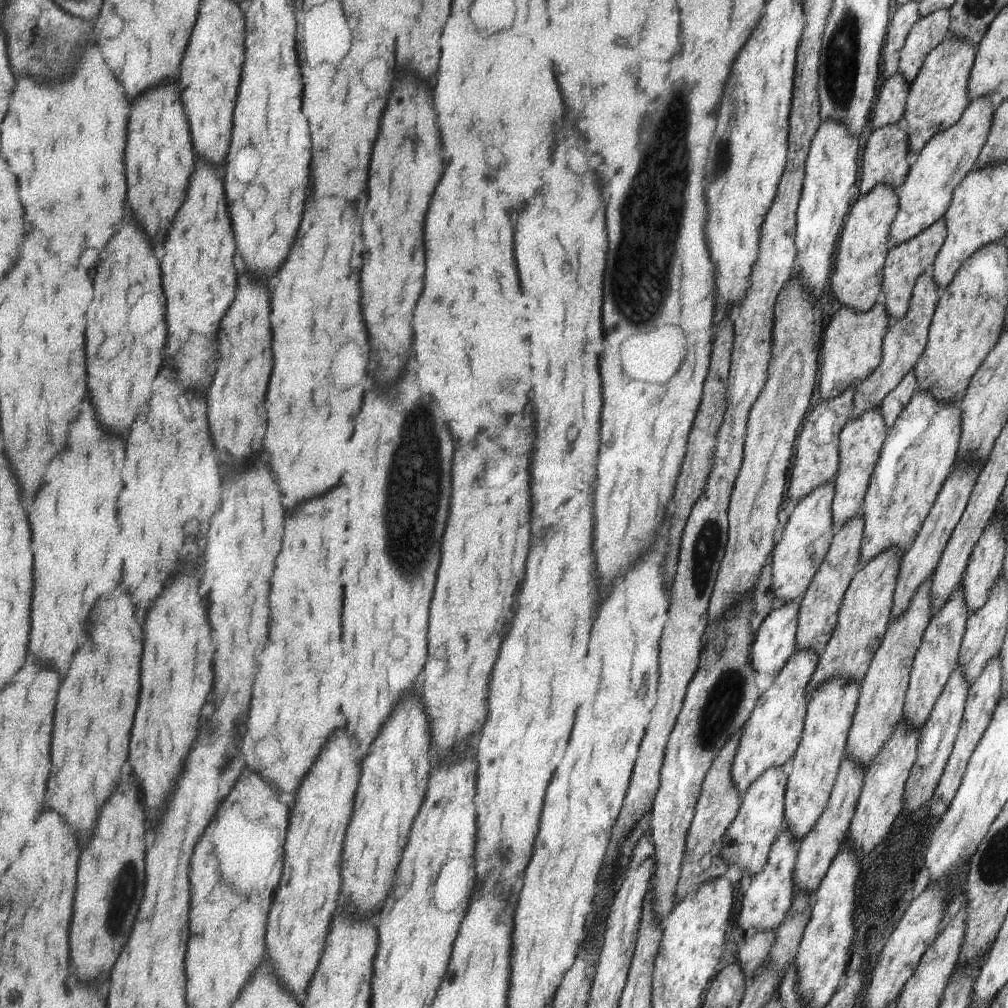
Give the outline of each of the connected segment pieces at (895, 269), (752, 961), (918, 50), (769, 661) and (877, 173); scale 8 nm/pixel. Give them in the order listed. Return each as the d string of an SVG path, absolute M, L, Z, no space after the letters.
M941 217L935 221L935 224L931 224L929 228L920 232L911 240L898 244L886 252L885 262L883 263L883 268L881 268L880 301L884 304L883 308L885 308L885 312L887 312L892 321L899 320L902 316L905 316L915 279L931 268L935 255L939 252L943 240L945 240L945 234L945 223L943 222L943 217Z
M752 932L751 938L738 948L737 964L745 974L745 978L751 980L763 960L768 957L770 946L773 944L775 932Z
M949 9L936 10L911 25L903 46L899 50L897 72L907 84L915 78L923 59L935 46L947 38Z
M793 602L774 606L754 630L750 665L755 672L775 676L794 653L797 610Z
M897 123L891 126L882 126L872 129L863 154L861 154L861 180L859 180L859 194L865 196L871 192L877 184L887 184L891 190L895 190L903 184L907 174L909 164L907 164L907 133L897 127Z

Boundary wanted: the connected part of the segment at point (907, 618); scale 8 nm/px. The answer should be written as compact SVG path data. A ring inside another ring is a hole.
M931 577L927 578L913 594L909 608L886 626L886 631L874 652L863 680L858 684L858 699L854 710L851 726L846 736L845 753L847 760L859 764L859 768L866 769L879 748L889 740L893 728L901 722L904 696L908 686L908 678L914 654L917 652L923 631L927 628L931 618L931 604L929 604L929 586Z

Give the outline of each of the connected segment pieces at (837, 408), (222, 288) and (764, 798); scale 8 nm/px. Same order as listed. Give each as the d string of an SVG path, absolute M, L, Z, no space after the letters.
M855 385L847 386L845 392L833 400L819 402L806 414L805 423L797 440L795 440L795 454L793 454L793 466L791 476L787 484L787 496L798 502L807 496L811 490L819 488L820 484L827 484L833 480L838 469L838 434L845 423L851 419L852 398Z
M199 160L195 180L191 180L191 192L187 192L187 204L183 204L179 216L175 216L175 224L171 224L171 232L167 232L163 248L163 280L169 324L167 356L177 356L187 338L195 332L217 342L219 322L235 300L237 242L229 216L225 184L213 164Z
M788 765L779 768L768 768L742 794L742 807L723 835L723 860L737 866L741 872L747 870L752 879L762 871L767 862L769 848L776 836L783 829L784 796L787 782Z

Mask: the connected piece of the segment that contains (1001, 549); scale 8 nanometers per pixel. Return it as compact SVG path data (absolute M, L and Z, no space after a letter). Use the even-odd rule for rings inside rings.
M993 516L988 520L983 534L973 545L967 566L960 580L963 604L967 608L967 616L971 616L975 610L979 610L981 605L987 602L989 592L991 592L991 588L993 588L993 584L995 584L995 580L1000 574L1003 554L1005 554L1005 526L1007 526L1007 522L1005 522L1003 516Z

